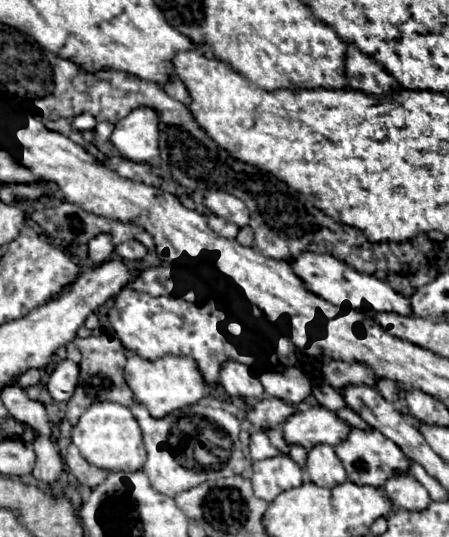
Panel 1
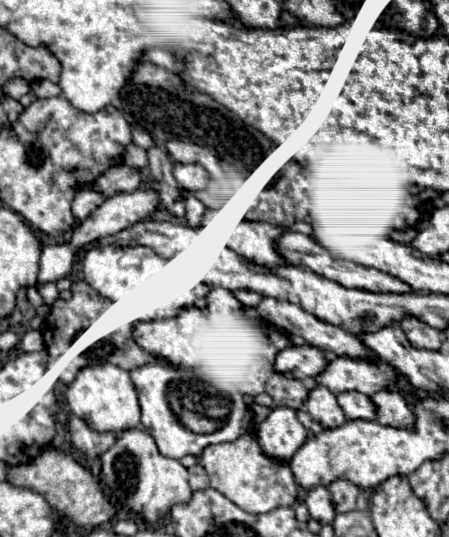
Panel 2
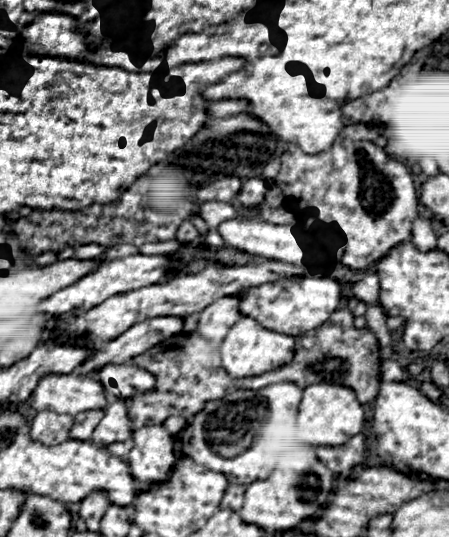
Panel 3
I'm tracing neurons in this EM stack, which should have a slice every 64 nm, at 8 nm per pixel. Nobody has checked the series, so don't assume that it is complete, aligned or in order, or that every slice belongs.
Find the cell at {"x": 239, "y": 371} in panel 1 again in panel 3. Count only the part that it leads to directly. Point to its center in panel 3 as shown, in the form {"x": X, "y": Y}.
{"x": 213, "y": 322}

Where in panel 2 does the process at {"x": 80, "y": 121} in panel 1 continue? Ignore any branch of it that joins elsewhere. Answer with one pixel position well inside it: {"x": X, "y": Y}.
{"x": 18, "y": 87}

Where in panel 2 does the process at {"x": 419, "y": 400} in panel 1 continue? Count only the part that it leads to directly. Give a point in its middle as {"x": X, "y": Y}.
{"x": 420, "y": 335}

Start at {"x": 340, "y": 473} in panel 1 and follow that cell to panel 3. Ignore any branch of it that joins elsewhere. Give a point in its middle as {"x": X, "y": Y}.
{"x": 114, "y": 426}

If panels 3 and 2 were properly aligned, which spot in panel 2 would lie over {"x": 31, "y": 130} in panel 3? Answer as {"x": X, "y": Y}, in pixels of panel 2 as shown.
{"x": 397, "y": 105}

